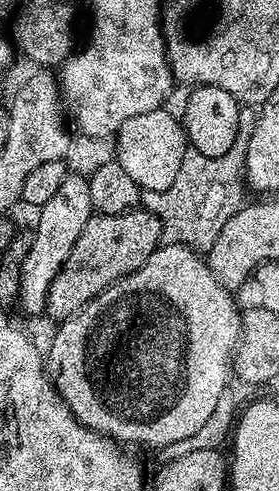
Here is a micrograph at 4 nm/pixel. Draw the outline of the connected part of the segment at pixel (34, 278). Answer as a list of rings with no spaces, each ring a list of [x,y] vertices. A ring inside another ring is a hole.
[[[67,174],[63,178],[63,186],[59,186],[59,190],[55,190],[51,199],[36,213],[37,228],[31,242],[31,251],[27,253],[27,258],[23,258],[21,267],[19,304],[27,311],[39,314],[45,312],[47,294],[51,290],[51,282],[55,282],[55,274],[59,274],[63,262],[67,262],[67,254],[71,254],[71,246],[75,246],[79,234],[83,234],[83,226],[87,226],[95,214],[89,193],[88,179],[84,175]]]

